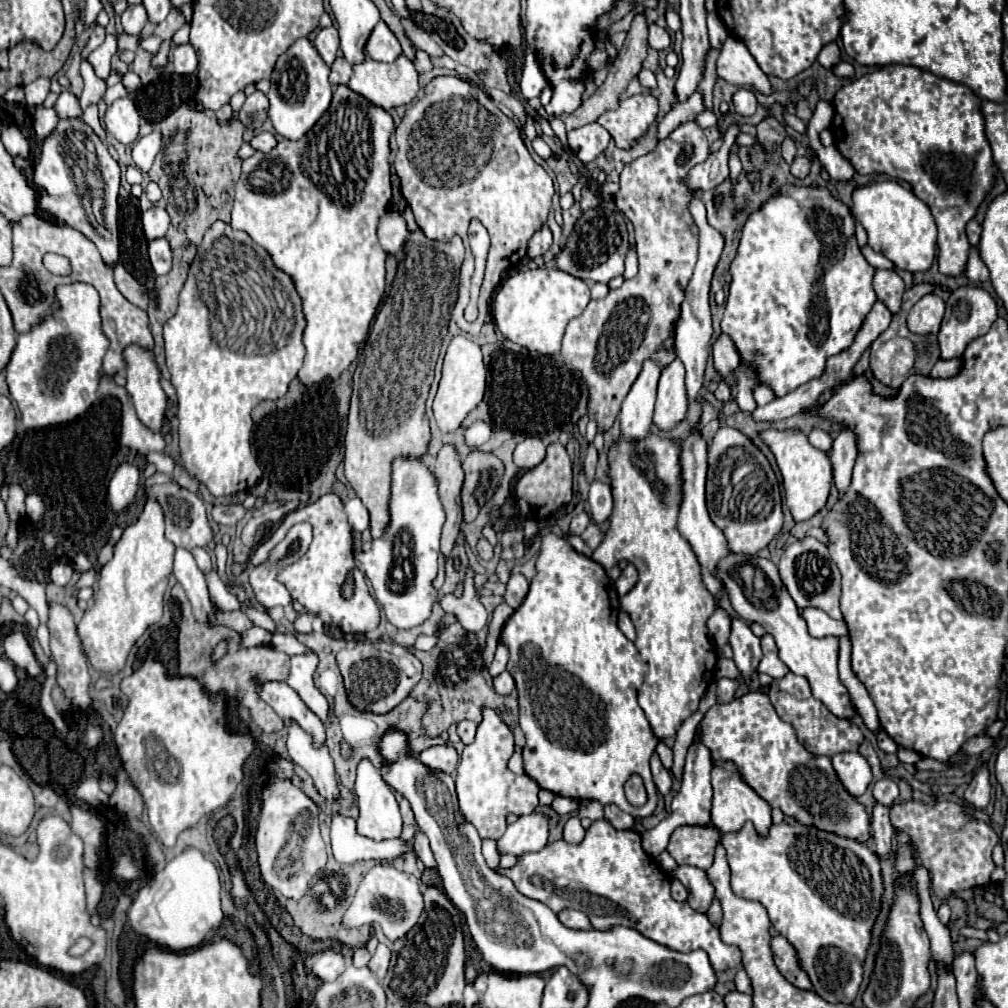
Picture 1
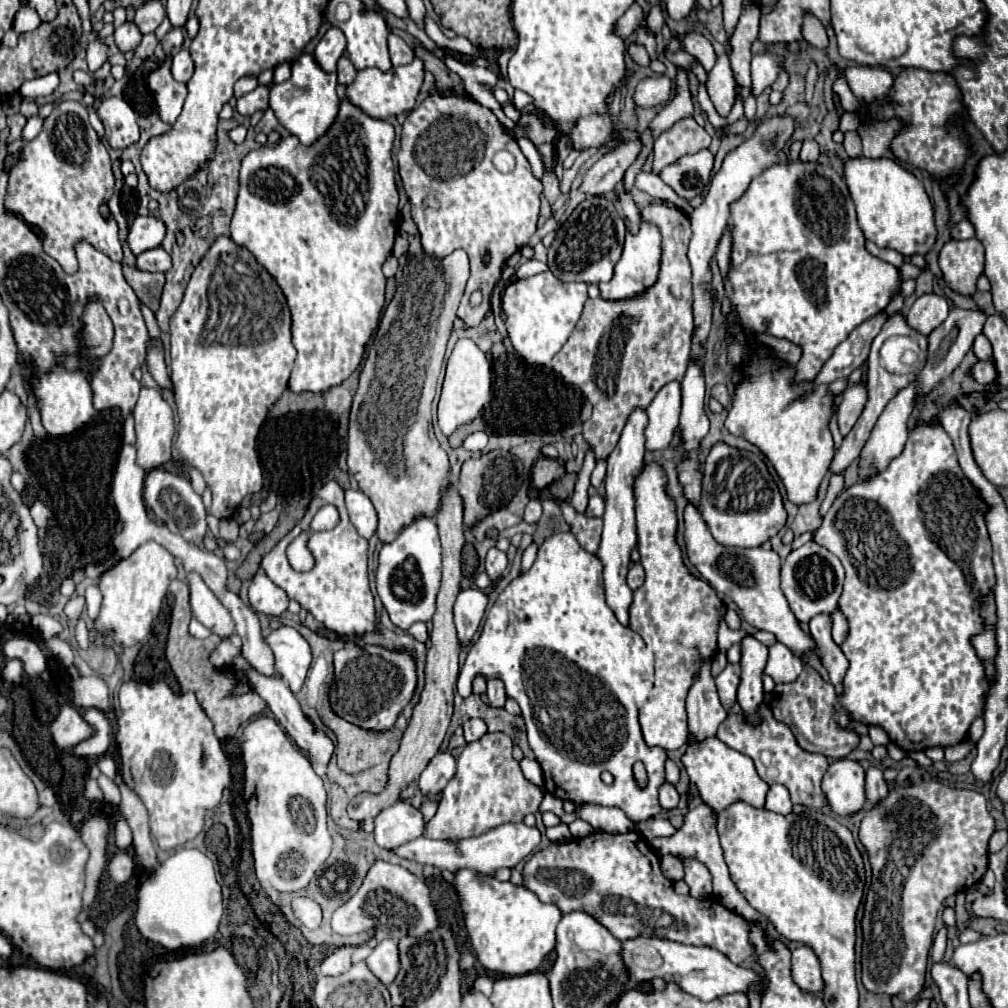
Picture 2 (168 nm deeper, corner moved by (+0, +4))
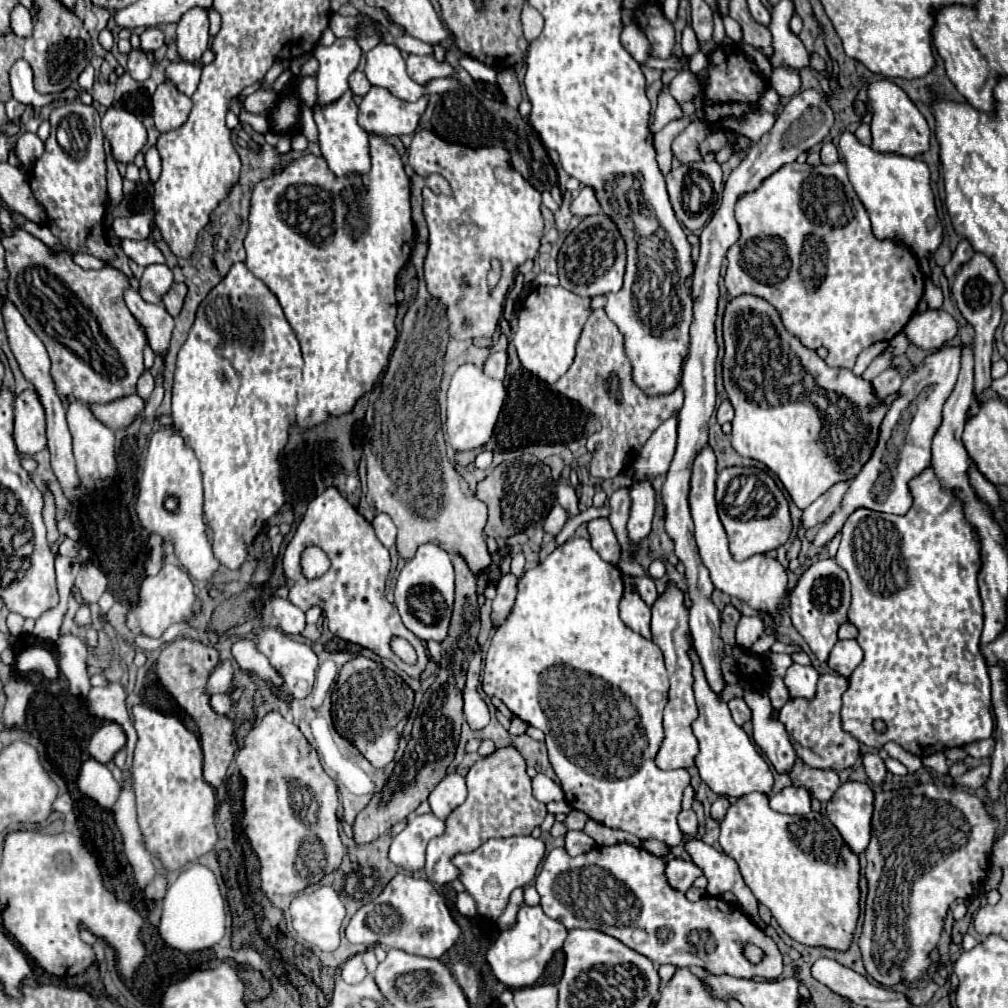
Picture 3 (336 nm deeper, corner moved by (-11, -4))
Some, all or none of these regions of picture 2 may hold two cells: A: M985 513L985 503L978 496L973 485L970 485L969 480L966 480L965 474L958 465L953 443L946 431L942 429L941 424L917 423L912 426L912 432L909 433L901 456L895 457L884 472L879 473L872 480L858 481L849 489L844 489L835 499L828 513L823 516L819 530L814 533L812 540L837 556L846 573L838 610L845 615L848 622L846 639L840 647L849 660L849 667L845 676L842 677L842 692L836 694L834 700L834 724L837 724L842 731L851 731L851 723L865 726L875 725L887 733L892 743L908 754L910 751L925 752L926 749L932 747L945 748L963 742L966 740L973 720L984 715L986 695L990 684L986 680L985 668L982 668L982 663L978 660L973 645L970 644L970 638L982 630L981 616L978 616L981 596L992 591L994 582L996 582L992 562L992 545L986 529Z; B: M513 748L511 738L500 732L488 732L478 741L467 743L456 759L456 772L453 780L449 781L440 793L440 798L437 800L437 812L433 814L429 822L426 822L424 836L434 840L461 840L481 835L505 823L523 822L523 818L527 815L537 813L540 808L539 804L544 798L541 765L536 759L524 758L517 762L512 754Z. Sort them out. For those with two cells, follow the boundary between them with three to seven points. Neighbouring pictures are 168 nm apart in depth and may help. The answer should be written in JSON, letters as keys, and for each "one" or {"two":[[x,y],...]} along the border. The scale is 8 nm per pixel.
{"A":"one","B":{"two":[[520,762],[519,766],[522,775],[530,782],[541,787]]}}

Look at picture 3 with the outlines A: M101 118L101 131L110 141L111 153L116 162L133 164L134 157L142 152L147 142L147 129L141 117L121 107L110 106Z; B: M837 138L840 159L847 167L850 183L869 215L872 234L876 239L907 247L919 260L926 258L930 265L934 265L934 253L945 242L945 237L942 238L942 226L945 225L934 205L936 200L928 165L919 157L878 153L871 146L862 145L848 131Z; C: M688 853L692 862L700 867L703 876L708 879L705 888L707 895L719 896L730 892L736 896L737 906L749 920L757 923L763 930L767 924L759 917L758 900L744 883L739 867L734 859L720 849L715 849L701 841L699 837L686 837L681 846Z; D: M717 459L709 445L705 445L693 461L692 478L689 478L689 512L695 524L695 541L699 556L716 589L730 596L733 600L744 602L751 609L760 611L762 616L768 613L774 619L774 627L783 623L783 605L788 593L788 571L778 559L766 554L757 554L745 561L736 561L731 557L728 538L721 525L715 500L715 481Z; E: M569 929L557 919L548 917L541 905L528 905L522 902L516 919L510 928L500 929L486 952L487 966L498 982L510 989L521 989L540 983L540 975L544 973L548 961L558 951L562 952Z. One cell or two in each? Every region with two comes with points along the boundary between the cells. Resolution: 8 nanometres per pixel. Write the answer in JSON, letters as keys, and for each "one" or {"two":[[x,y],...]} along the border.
{"A":"one","B":"one","C":"one","D":"one","E":"one"}

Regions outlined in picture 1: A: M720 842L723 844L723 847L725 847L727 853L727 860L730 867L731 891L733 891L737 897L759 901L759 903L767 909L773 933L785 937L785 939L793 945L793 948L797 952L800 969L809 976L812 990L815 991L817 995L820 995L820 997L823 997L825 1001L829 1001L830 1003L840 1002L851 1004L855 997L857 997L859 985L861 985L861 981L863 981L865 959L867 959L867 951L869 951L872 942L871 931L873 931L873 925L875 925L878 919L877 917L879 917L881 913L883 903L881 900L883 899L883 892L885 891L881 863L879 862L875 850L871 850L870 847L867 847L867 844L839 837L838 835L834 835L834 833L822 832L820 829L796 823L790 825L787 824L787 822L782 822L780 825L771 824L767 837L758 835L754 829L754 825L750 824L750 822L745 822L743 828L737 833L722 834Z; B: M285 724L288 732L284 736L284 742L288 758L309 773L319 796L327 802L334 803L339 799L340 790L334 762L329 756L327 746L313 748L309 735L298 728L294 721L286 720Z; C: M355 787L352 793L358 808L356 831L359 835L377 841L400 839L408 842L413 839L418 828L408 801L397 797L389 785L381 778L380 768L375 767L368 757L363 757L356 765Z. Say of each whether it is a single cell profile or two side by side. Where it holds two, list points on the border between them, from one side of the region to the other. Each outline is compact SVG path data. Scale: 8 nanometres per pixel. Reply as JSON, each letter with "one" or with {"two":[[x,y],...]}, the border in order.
{"A":"one","B":"one","C":{"two":[[399,798],[397,802],[402,826],[398,838]]}}

